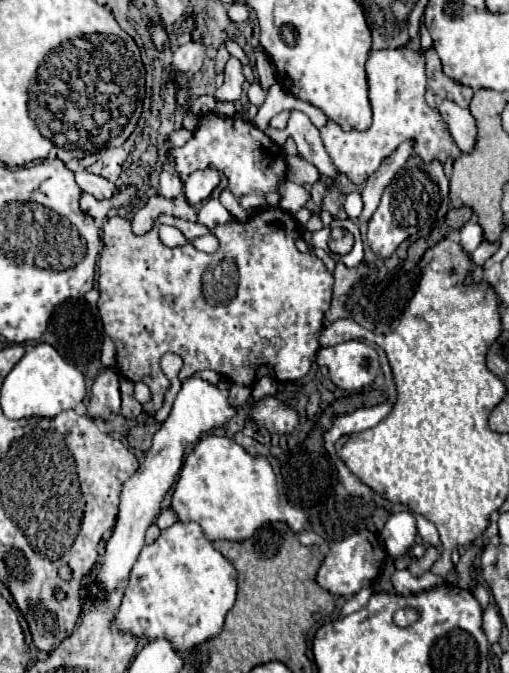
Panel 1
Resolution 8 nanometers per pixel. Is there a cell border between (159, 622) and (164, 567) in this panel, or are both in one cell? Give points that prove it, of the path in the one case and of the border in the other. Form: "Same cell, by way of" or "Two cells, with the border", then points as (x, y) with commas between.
Same cell, by way of (163, 596)

